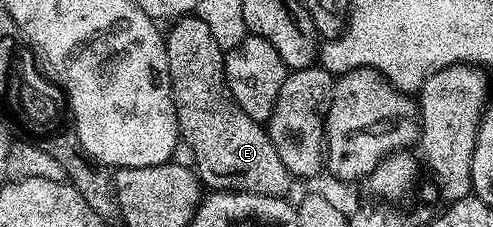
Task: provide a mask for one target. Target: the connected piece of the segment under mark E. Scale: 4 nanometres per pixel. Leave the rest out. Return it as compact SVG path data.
M183 16L173 23L169 31L165 31L166 55L168 56L168 68L172 80L172 92L174 93L174 107L178 117L178 133L181 141L187 144L195 152L195 164L198 181L203 187L211 191L239 190L249 194L263 194L273 198L281 198L289 195L292 176L288 168L284 168L284 160L272 144L267 127L263 123L252 120L240 104L232 96L232 92L226 83L226 56L221 46L212 36L208 24L197 16Z

